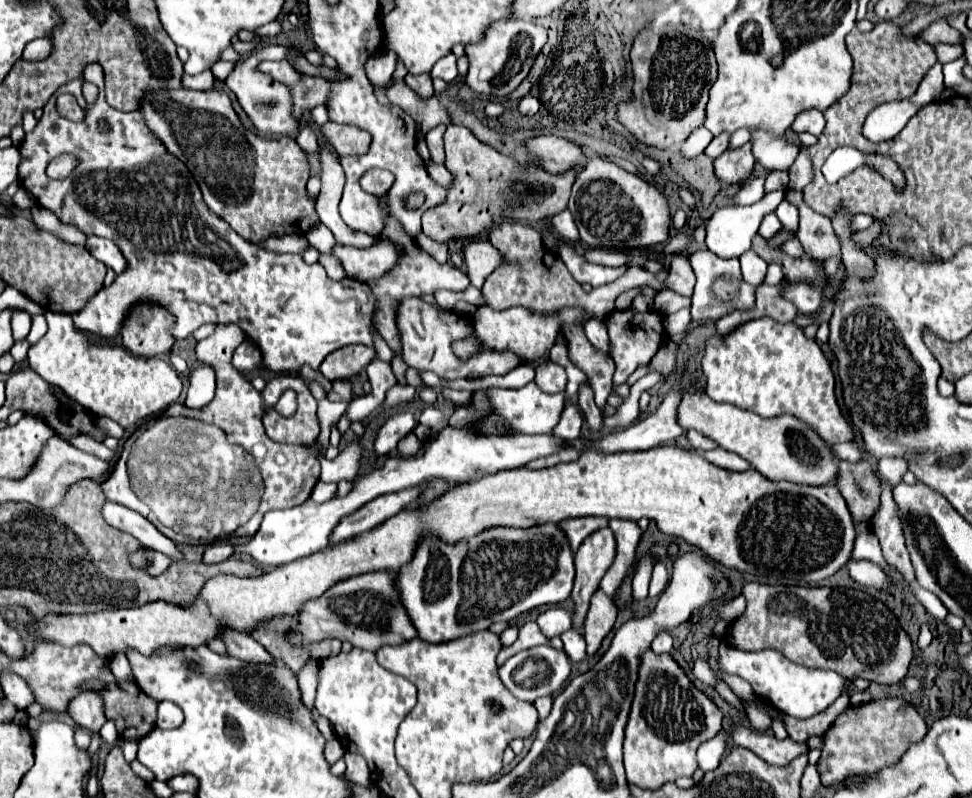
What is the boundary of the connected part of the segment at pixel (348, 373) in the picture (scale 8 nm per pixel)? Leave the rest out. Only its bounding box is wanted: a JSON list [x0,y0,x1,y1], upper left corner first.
[320,346,376,380]

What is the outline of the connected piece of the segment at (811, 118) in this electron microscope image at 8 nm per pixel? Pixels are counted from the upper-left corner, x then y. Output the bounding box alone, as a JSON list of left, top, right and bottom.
[790,110,824,136]

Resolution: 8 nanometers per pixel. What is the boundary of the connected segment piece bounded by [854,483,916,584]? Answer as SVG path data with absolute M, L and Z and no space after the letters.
M884 483L882 488L882 496L880 496L880 506L874 512L874 516L870 520L864 522L856 522L854 520L854 528L856 534L870 530L884 552L884 558L890 566L894 566L908 584L912 584L916 580L914 576L914 568L912 562L908 558L906 546L904 546L904 534L902 530L902 522L898 516L898 507L893 499L893 486L889 483Z

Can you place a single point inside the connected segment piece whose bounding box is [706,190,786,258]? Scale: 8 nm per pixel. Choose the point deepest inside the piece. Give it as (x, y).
(731, 230)

